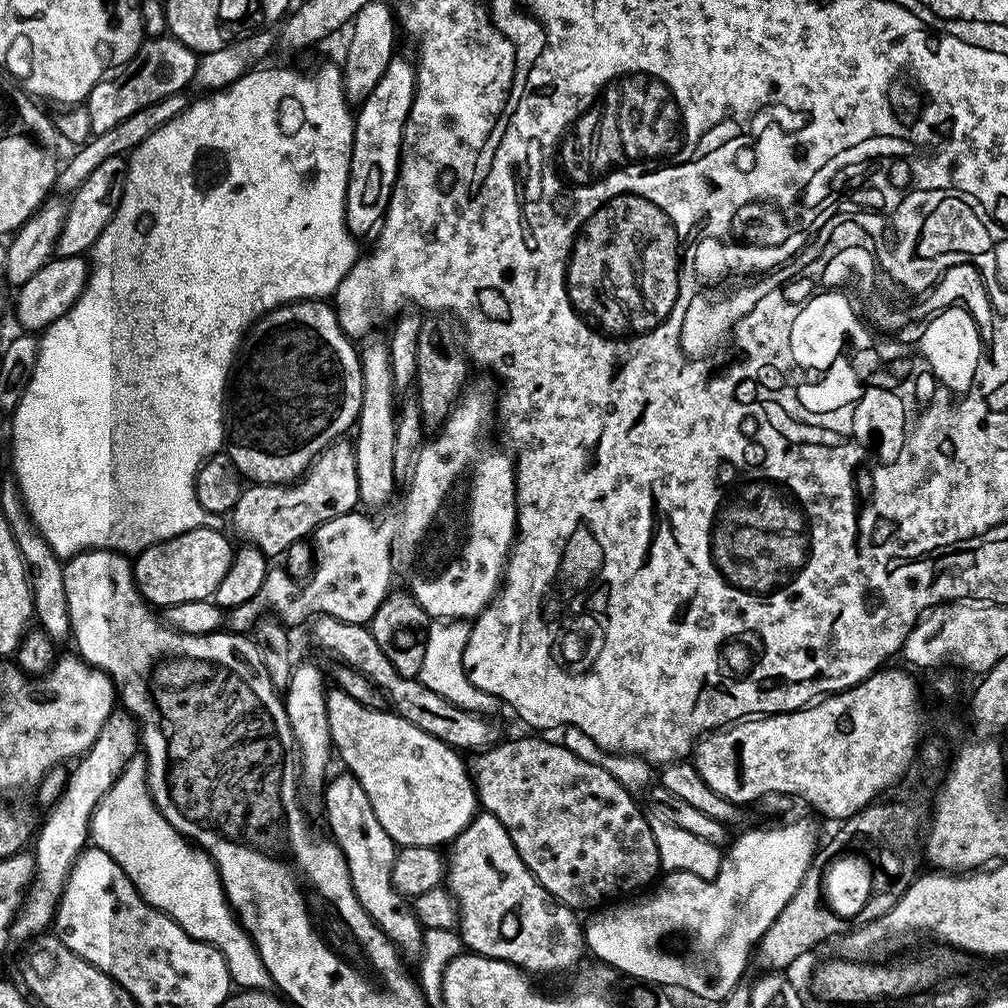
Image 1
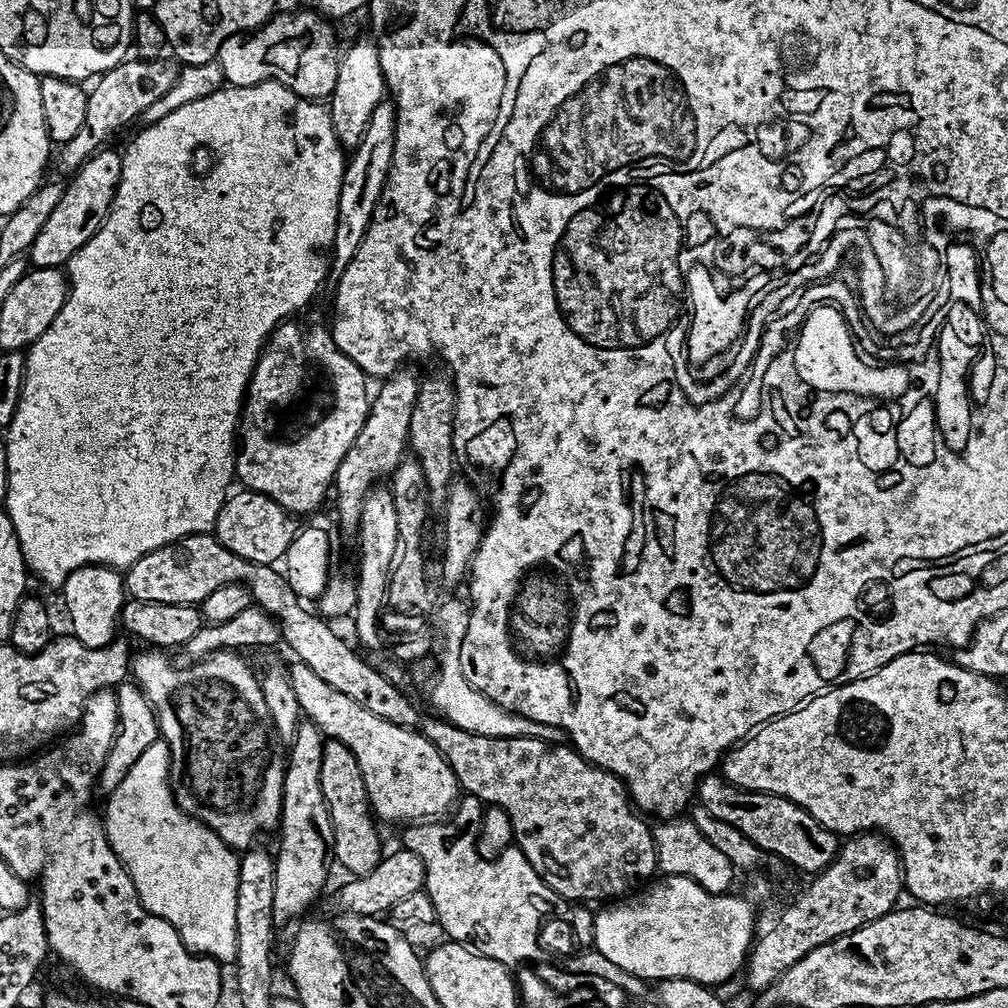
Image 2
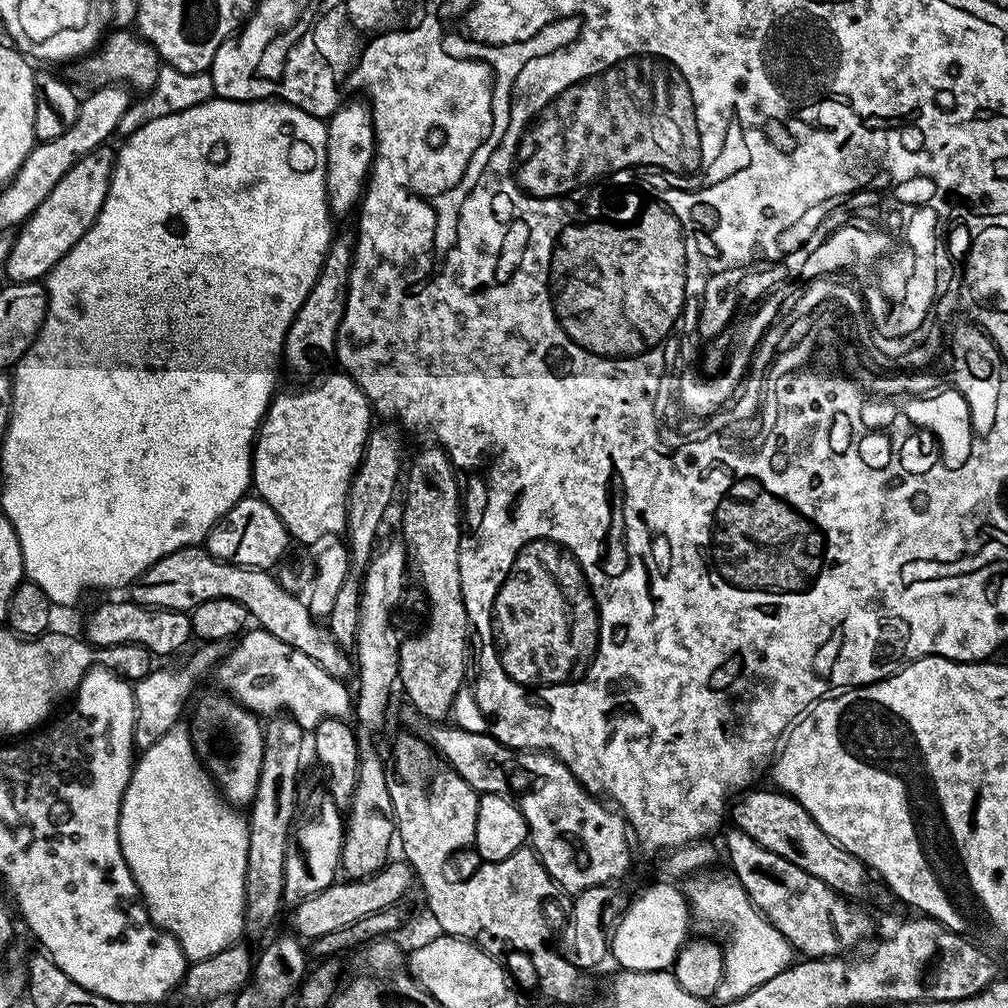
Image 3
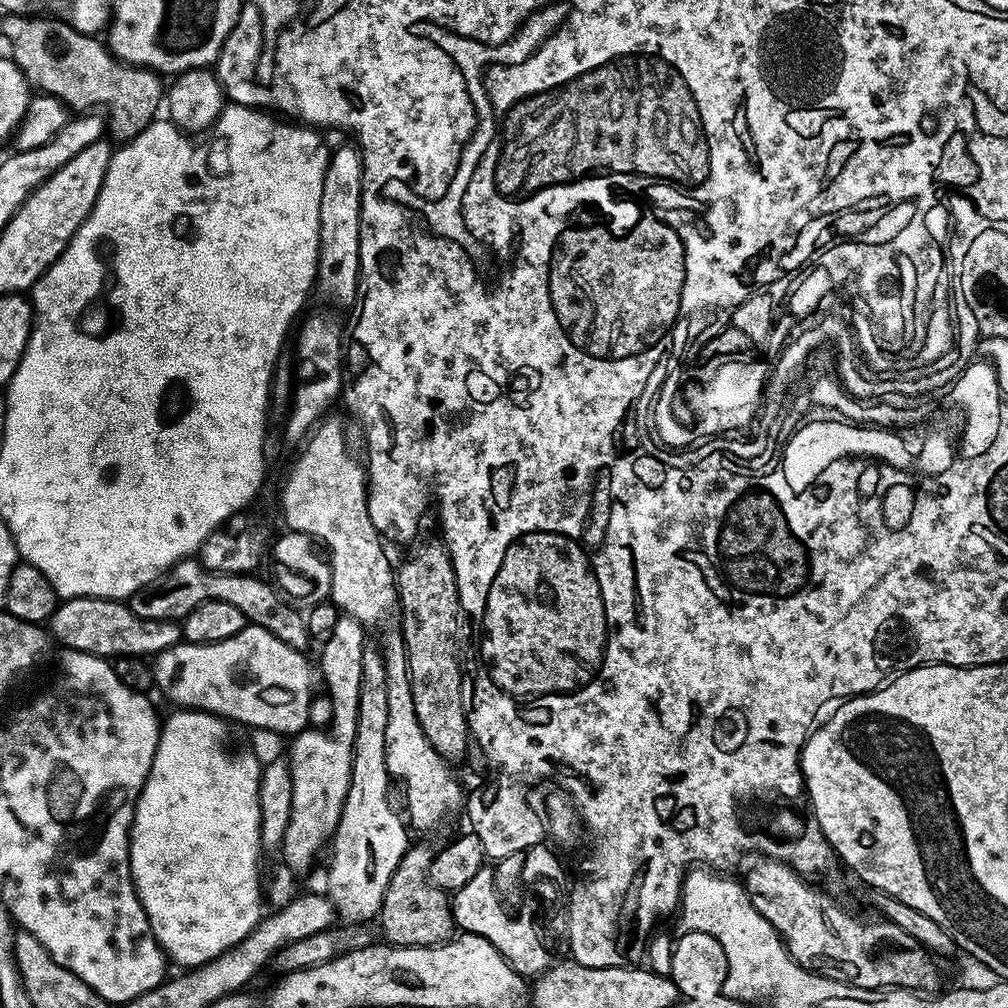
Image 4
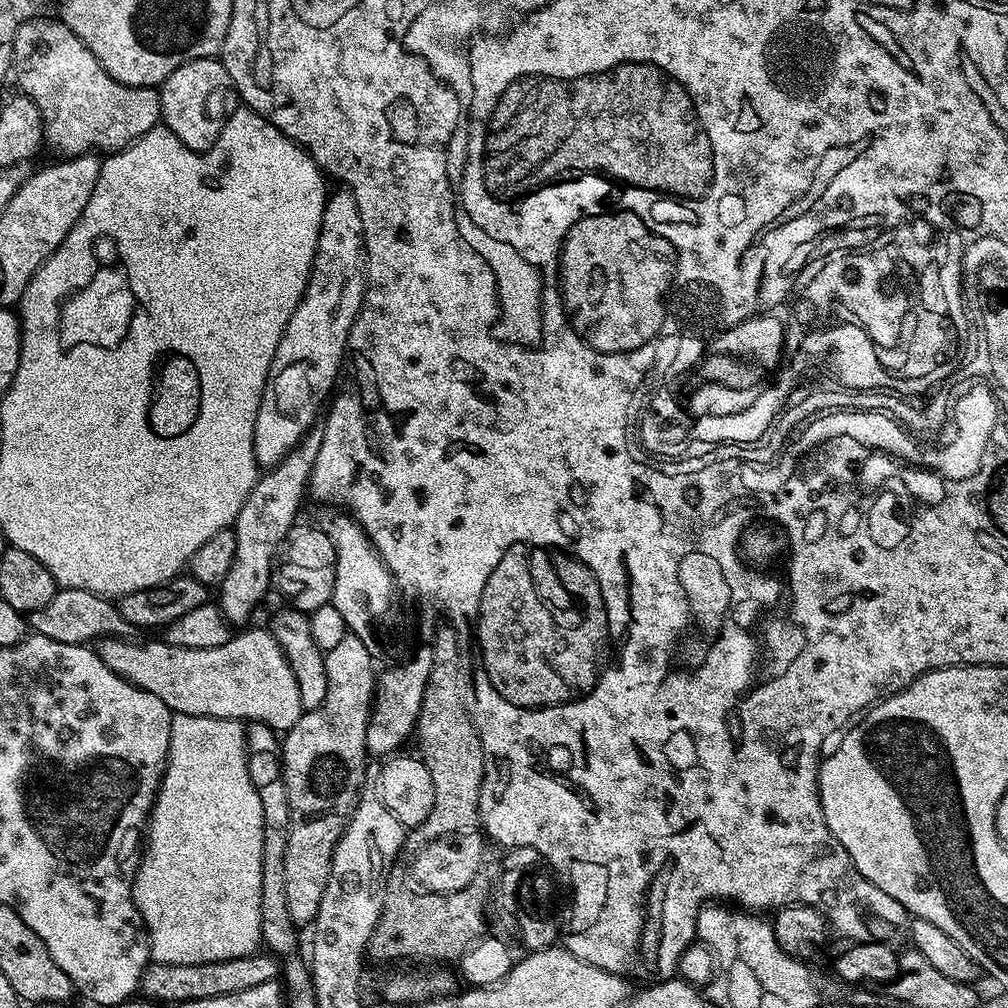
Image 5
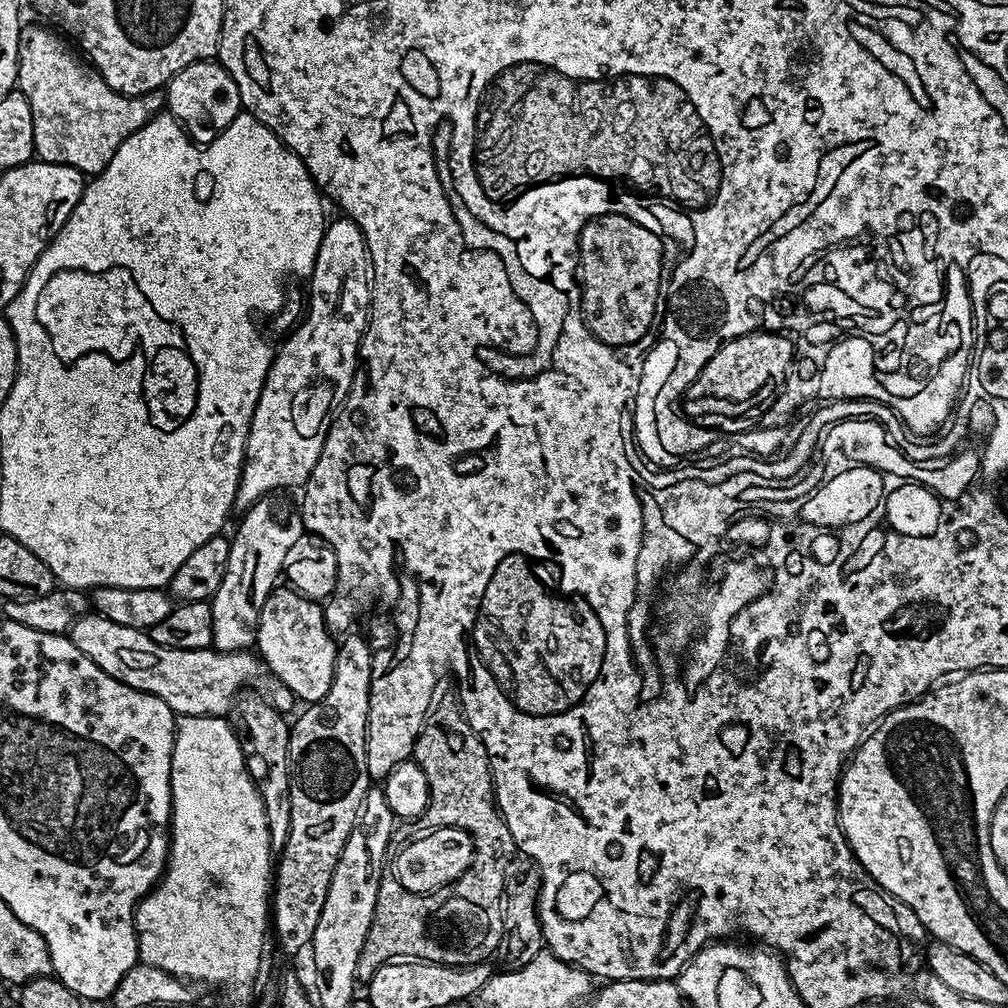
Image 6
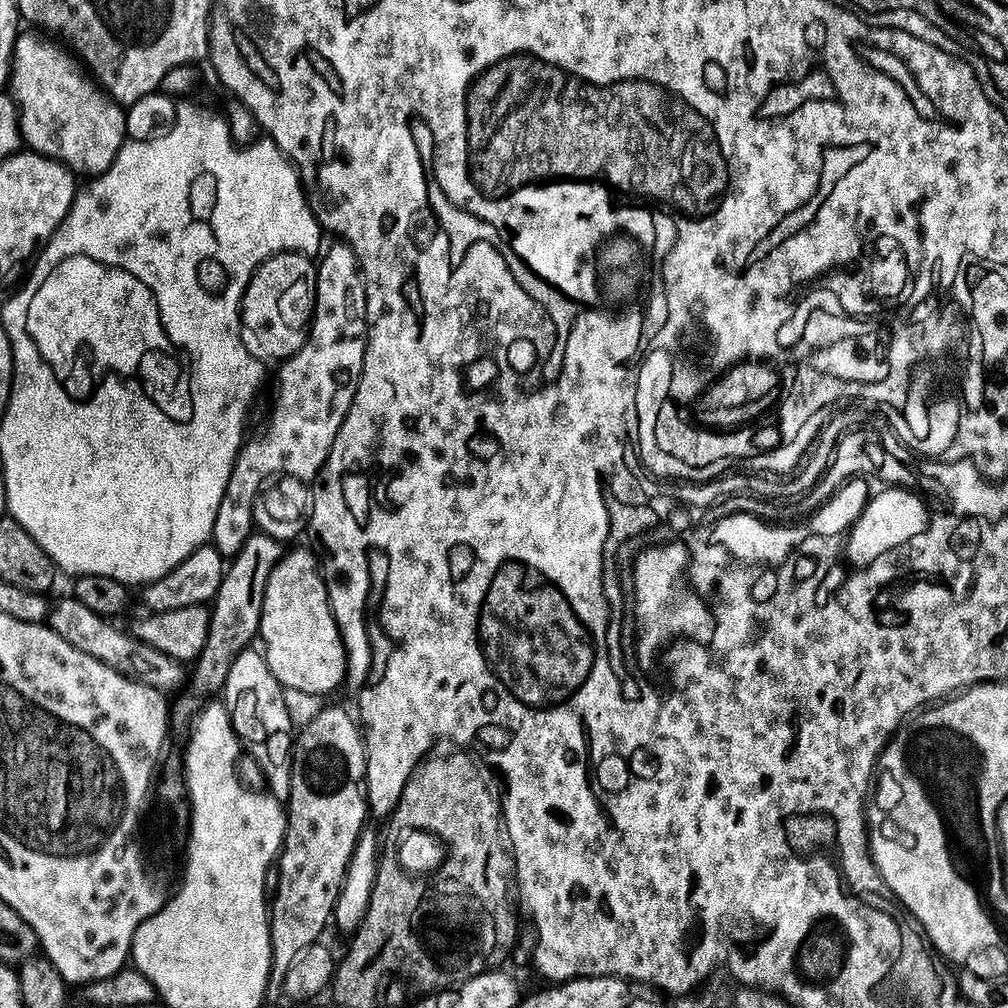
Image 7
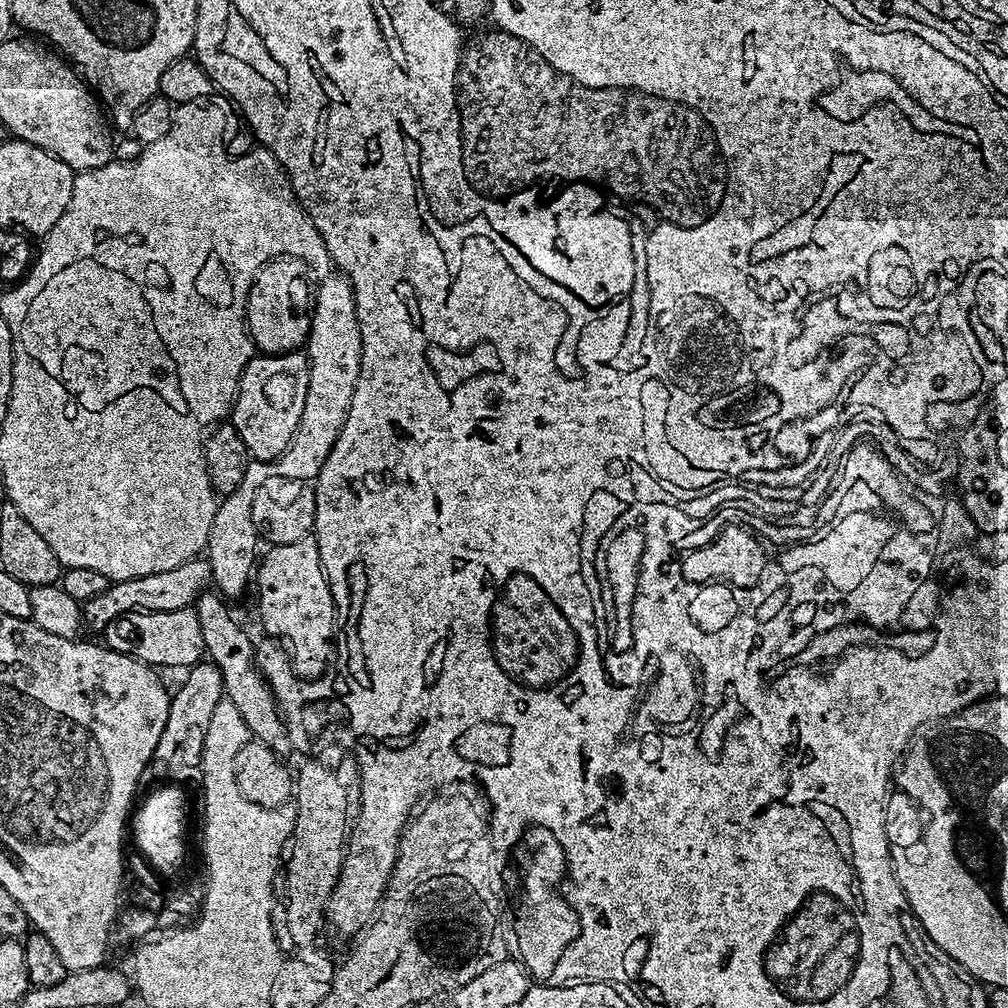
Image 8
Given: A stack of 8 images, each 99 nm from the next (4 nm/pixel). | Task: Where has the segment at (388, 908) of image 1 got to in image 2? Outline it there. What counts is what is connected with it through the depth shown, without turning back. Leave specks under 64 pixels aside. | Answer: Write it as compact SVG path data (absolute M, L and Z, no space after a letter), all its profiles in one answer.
M325 739L322 750L322 798L330 814L330 826L334 830L332 854L335 863L341 864L353 877L370 874L382 859L380 852L380 832L376 829L377 817L368 800L366 782L362 778L362 766L358 758L346 746L337 740Z

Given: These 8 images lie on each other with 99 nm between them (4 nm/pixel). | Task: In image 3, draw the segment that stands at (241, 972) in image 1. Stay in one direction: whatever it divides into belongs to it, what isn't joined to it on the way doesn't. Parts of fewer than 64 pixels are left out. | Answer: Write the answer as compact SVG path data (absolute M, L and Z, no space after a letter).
M175 726L170 731L154 742L149 748L139 753L132 769L132 777L128 783L126 794L122 798L122 810L120 811L120 845L122 854L126 858L126 866L134 878L134 882L140 891L140 899L144 907L148 909L148 917L180 943L180 949L184 951L189 961L208 959L218 954L223 948L230 948L241 939L244 932L244 879L246 878L246 850L248 849L248 821L240 816L235 807L229 805L223 795L218 794L218 789L211 776L208 775L200 759L196 757L196 748L192 745L192 738L187 727Z

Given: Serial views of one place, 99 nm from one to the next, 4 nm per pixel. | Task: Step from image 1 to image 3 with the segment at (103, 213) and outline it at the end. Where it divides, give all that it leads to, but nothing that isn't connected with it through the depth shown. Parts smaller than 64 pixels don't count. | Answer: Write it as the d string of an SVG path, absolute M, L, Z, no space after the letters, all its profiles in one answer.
M101 146L70 166L70 170L62 174L62 182L58 182L58 186L54 186L54 190L46 194L46 202L42 202L42 206L38 206L38 210L34 210L34 214L30 214L19 225L6 262L9 281L43 281L54 265L72 249L74 242L78 242L82 234L90 230L102 210L102 202L106 202L106 194L112 181L114 156L108 150Z

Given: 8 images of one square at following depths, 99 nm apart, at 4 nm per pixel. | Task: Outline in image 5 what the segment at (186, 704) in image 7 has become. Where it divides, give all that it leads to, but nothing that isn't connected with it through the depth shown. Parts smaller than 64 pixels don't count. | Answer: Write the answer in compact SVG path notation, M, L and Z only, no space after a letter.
M312 427L298 442L298 446L294 450L290 450L290 454L286 454L286 458L282 458L282 462L278 462L274 467L267 469L267 471L257 479L256 484L250 490L250 494L242 506L242 510L238 514L234 525L236 534L234 562L230 562L230 570L226 574L226 578L218 585L218 593L220 592L218 603L222 611L224 611L224 617L228 620L229 625L247 625L249 623L247 620L251 618L252 611L259 606L260 599L267 594L268 584L270 588L270 585L273 583L274 561L272 562L272 559L275 558L276 551L278 551L279 548L279 552L281 551L282 545L289 539L290 533L297 523L296 515L300 512L300 503L303 502L304 496L306 500L308 479L312 473L312 467L316 461L318 450L322 446L323 433L323 427Z

